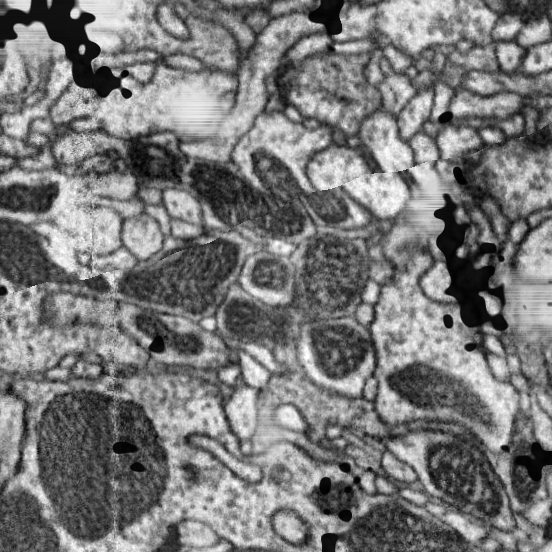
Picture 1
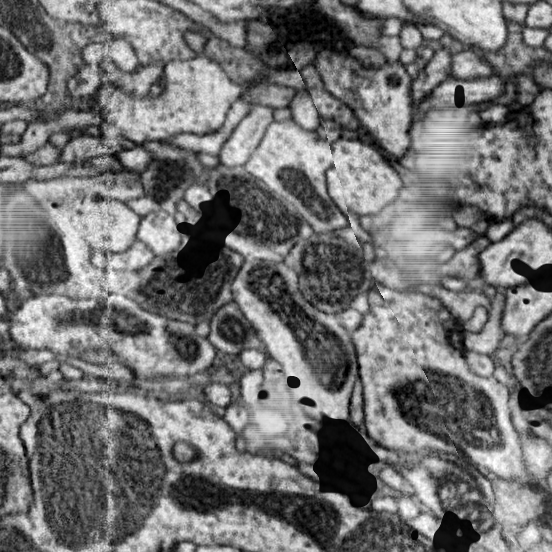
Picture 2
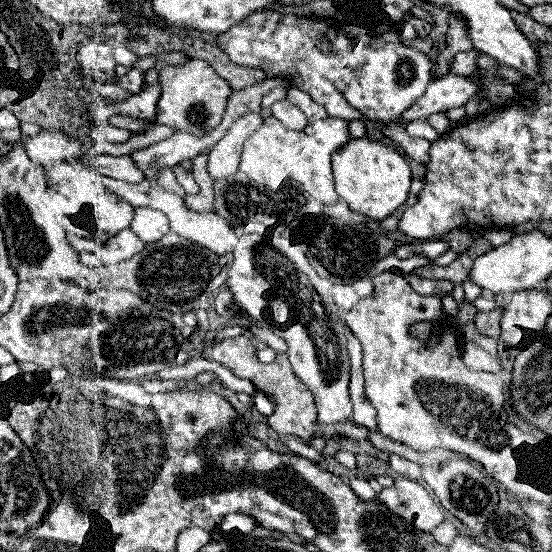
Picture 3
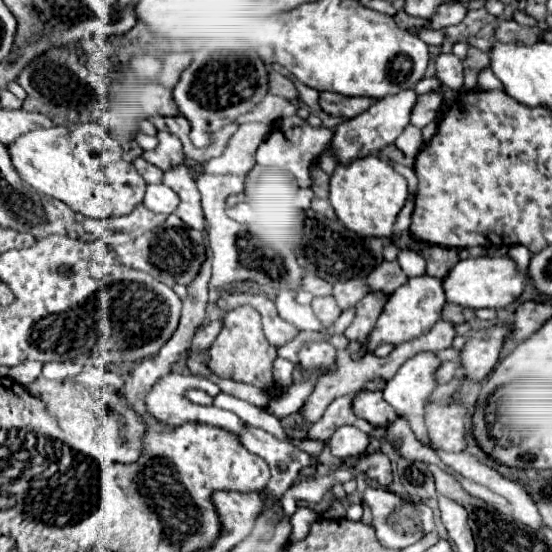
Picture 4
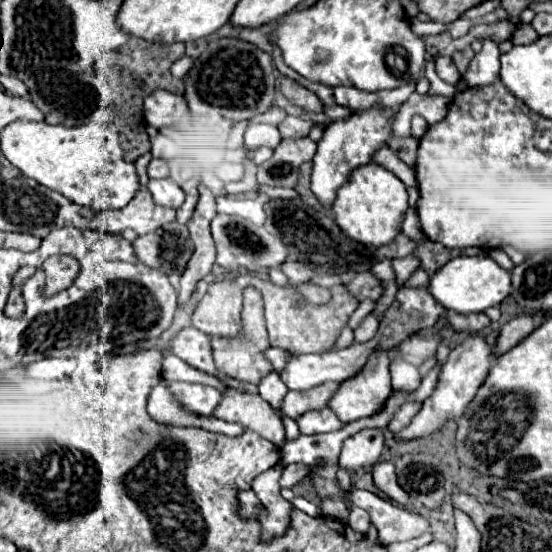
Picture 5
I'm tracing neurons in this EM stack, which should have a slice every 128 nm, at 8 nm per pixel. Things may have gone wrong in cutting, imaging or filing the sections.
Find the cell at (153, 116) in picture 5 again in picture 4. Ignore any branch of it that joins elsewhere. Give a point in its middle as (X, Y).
(155, 101)

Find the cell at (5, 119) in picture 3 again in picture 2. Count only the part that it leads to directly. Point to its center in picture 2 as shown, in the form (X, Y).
(17, 128)

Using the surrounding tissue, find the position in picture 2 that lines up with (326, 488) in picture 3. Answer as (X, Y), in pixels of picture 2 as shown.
(325, 506)

